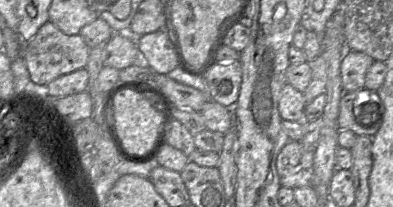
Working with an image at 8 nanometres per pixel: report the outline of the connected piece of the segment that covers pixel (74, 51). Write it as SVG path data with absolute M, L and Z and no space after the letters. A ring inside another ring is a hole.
M52 22L43 24L35 36L25 42L23 58L31 80L40 86L46 86L54 79L85 68L89 56L89 47L79 34L66 35Z

